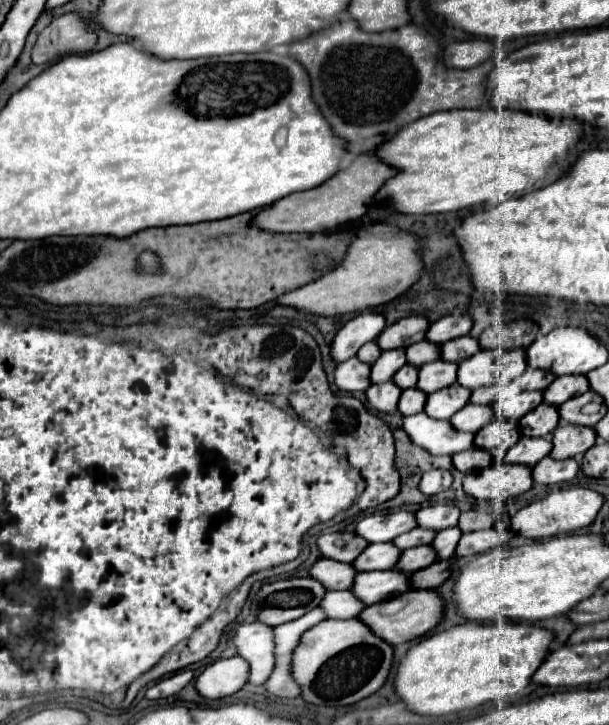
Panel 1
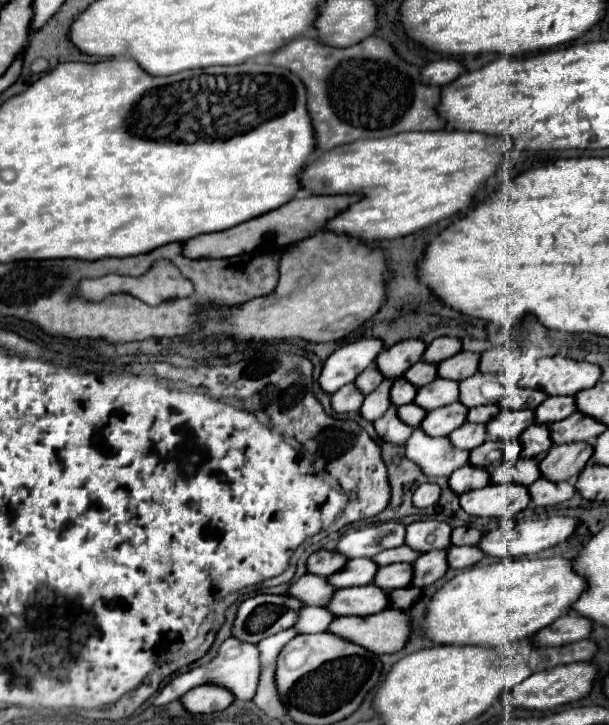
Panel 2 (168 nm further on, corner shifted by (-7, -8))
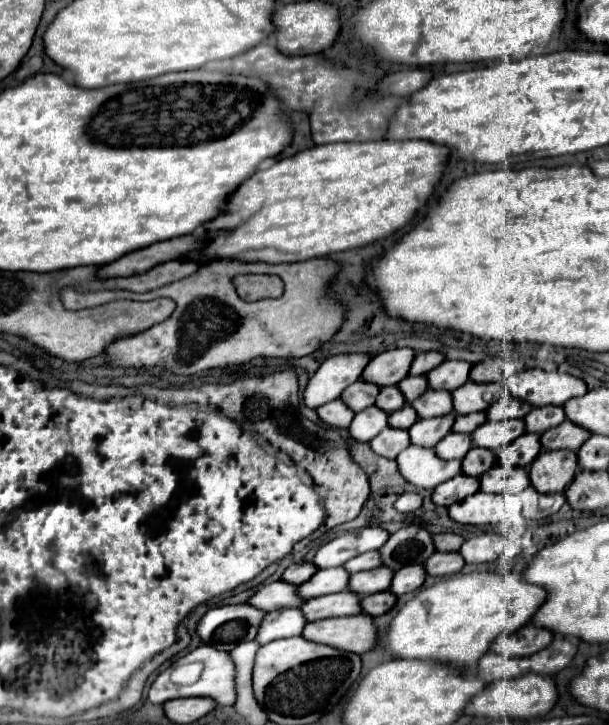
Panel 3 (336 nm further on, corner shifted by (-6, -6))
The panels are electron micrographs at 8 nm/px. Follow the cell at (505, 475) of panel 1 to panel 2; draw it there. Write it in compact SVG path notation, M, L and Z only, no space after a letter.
M490 483L460 495L460 507L474 517L514 517L526 509L528 501L528 489L522 485Z

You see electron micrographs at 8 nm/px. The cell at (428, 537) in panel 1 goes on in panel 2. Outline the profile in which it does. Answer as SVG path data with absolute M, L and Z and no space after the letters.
M400 545L400 547L394 547L394 549L386 549L382 553L378 553L372 561L376 561L376 565L390 565L390 563L414 563L418 559L420 553L412 551L410 547L406 545Z

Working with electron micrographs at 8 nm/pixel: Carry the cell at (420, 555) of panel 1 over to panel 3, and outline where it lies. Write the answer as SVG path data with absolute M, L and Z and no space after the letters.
M377 567L371 571L359 571L351 575L351 583L349 589L355 591L357 595L371 595L371 593L379 593L379 591L387 591L391 587L395 571L389 567Z

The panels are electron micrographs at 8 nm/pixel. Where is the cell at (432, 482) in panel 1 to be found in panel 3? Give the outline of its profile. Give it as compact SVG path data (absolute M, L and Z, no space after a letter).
M403 493L403 495L397 499L397 503L395 503L395 507L397 507L399 513L417 511L421 505L423 505L423 497L421 497L419 493Z

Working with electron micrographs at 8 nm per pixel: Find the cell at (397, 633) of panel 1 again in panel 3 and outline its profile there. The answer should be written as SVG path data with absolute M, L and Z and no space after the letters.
M365 613L307 623L303 635L305 639L339 647L343 651L353 651L359 655L371 651L377 645L375 619Z

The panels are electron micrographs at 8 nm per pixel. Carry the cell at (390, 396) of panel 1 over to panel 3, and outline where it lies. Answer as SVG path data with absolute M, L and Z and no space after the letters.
M387 425L377 437L371 439L369 445L377 455L395 459L405 447L411 445L411 441L409 441L409 433L405 429L395 429L395 427Z

